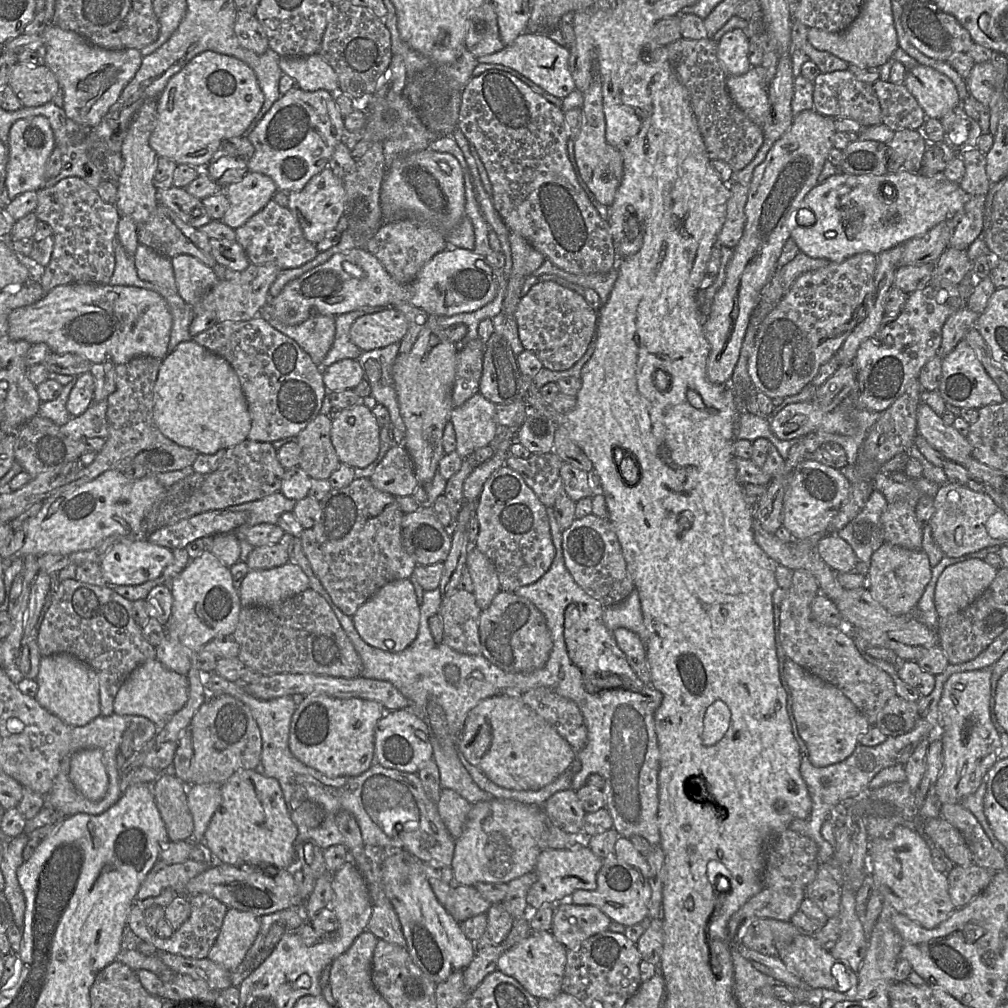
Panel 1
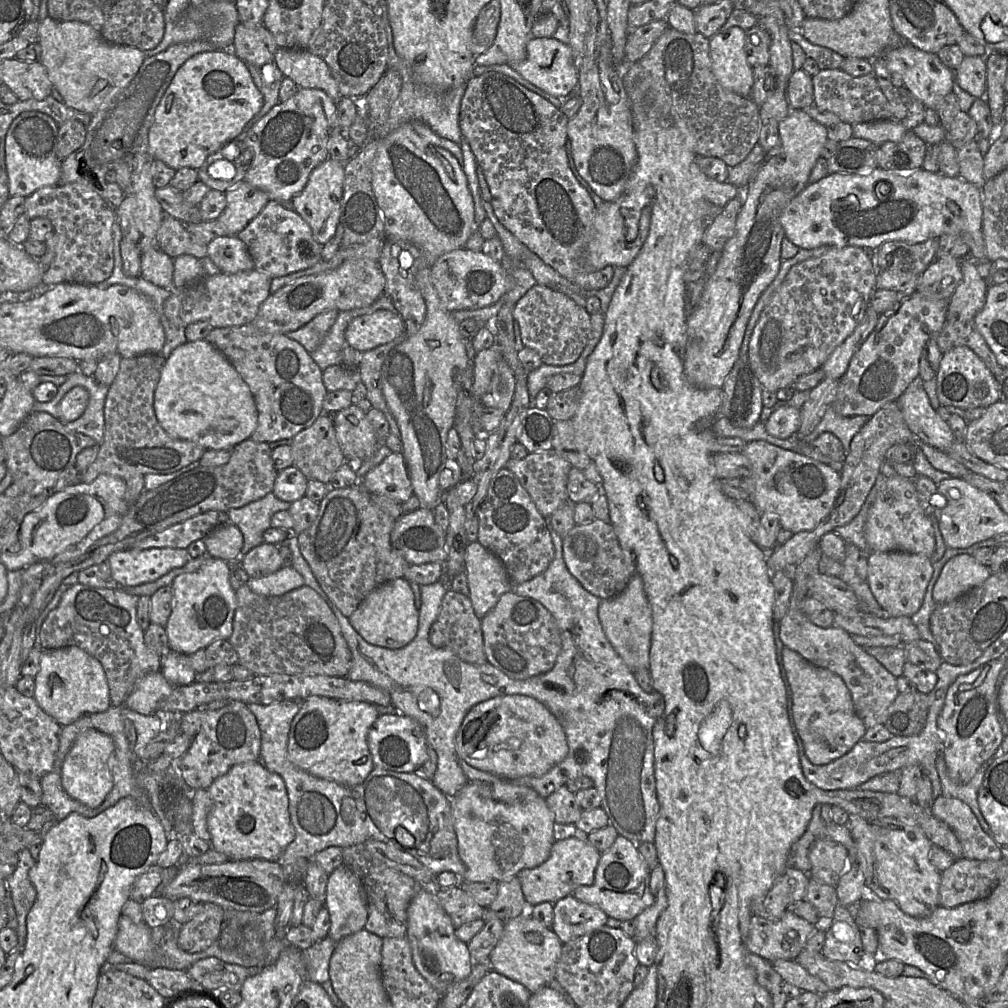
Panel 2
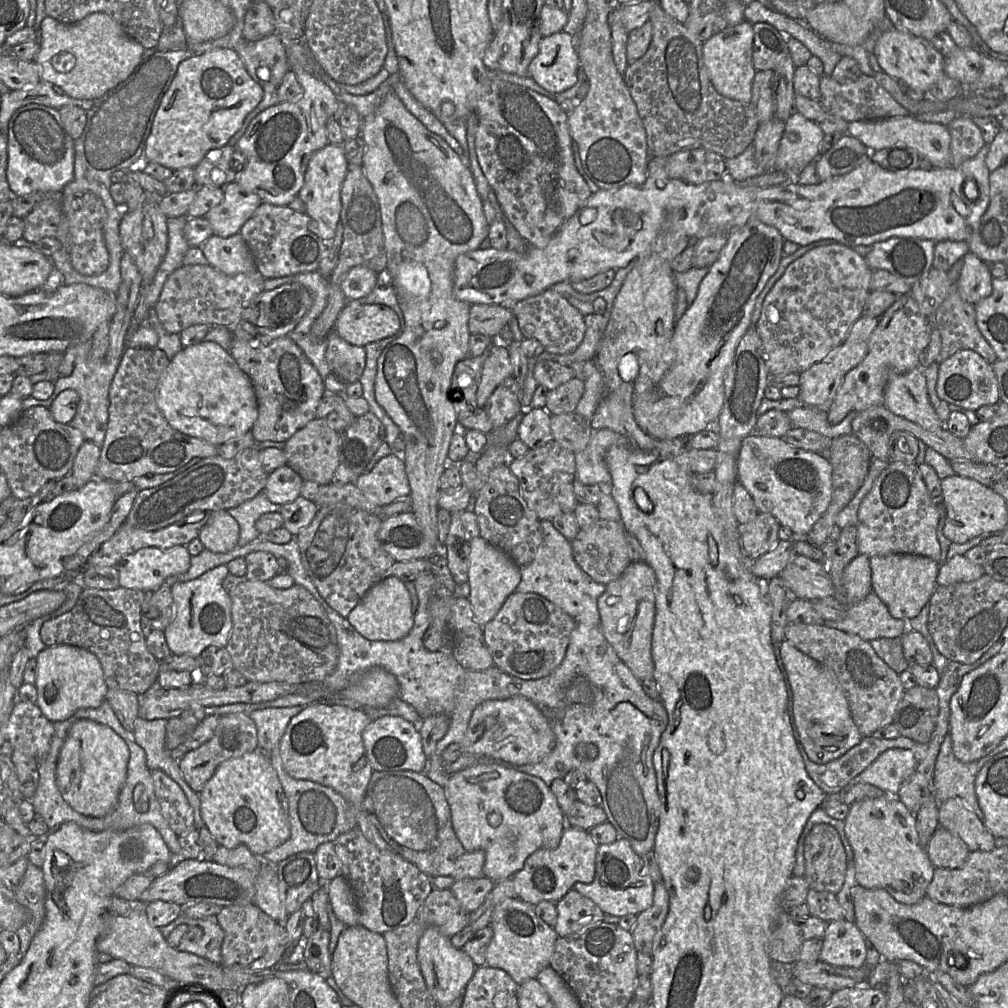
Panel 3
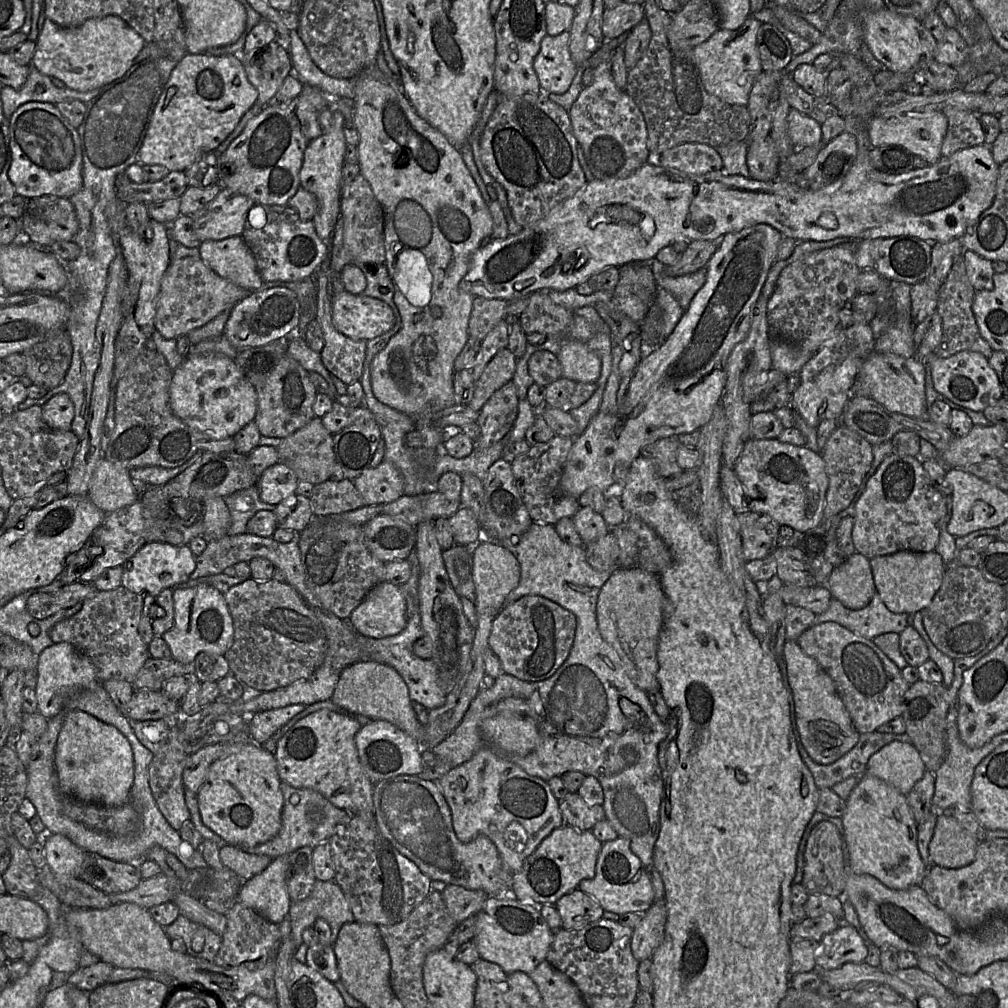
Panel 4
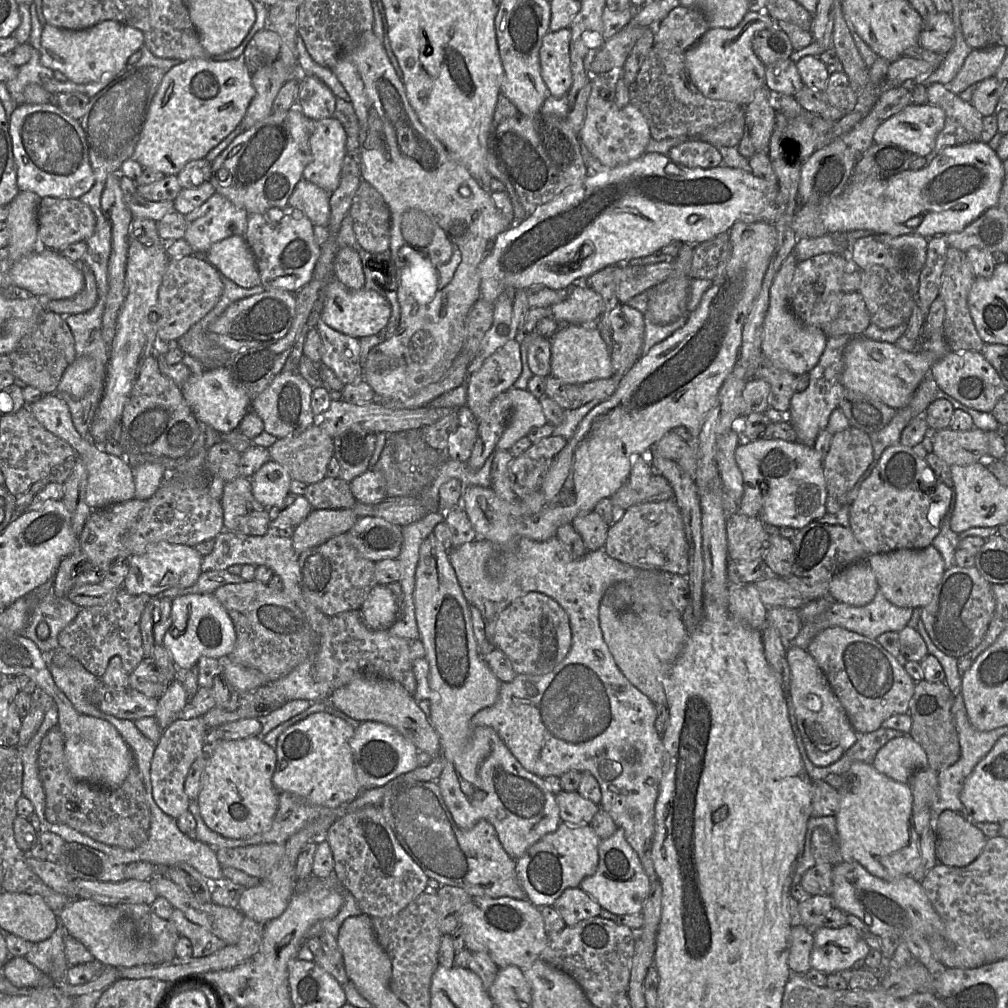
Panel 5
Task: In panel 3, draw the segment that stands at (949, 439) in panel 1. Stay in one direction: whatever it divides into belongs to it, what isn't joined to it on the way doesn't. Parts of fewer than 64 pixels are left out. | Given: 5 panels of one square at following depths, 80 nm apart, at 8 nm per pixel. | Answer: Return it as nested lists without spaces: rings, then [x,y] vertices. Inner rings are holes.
[[[920,366],[890,376],[884,392],[884,406],[925,429],[945,427],[930,402],[924,369]]]

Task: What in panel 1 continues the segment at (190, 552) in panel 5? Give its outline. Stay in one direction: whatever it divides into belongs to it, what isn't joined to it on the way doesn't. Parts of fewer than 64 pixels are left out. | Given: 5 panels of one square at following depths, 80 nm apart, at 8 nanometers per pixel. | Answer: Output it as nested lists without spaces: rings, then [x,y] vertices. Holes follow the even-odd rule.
[[[145,538],[113,545],[99,565],[108,586],[140,585],[160,577],[172,559],[171,549]]]

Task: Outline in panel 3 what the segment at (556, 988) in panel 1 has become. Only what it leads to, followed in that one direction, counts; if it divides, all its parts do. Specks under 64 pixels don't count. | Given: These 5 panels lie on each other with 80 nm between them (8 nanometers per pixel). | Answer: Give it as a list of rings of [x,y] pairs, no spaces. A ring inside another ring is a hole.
[[[518,897],[506,899],[496,906],[490,922],[493,937],[486,949],[486,964],[504,970],[518,985],[536,979],[544,968],[550,966],[559,937],[553,927],[536,915],[534,906]]]

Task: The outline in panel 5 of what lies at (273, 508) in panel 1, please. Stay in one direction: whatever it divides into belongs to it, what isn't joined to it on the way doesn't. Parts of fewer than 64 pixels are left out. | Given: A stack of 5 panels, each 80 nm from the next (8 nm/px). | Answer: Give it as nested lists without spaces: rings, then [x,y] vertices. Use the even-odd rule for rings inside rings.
[[[243,476],[224,483],[220,502],[224,515],[224,531],[234,532],[236,518],[239,516],[267,510],[267,507],[259,503],[253,496],[250,478]]]

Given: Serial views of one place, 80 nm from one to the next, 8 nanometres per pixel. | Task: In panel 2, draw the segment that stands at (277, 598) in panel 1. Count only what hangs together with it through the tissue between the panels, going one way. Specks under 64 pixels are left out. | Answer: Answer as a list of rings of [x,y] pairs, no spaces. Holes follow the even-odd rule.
[[[284,566],[267,576],[249,578],[246,585],[256,594],[278,596],[303,586],[304,579],[292,566]]]

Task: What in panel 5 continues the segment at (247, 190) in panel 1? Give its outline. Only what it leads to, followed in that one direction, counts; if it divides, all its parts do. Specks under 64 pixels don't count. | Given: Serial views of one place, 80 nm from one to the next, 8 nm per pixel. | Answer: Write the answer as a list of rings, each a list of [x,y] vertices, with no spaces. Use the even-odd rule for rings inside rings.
[[[215,193],[200,207],[185,215],[186,232],[184,240],[198,253],[206,254],[209,248],[217,242],[231,236],[243,236],[246,230],[249,213],[236,206],[226,197]]]

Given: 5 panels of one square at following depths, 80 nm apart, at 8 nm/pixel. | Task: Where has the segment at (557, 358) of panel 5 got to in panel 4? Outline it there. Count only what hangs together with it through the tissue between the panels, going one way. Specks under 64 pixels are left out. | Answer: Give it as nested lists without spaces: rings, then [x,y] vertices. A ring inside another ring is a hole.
[[[567,339],[556,354],[562,377],[582,383],[596,382],[601,373],[601,359],[587,343]]]

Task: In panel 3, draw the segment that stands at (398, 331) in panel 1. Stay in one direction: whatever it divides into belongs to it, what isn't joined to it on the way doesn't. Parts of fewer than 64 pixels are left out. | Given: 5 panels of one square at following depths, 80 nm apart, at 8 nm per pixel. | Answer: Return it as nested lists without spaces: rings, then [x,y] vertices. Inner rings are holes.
[[[347,301],[334,329],[348,343],[365,347],[396,334],[400,320],[396,312],[386,305]]]

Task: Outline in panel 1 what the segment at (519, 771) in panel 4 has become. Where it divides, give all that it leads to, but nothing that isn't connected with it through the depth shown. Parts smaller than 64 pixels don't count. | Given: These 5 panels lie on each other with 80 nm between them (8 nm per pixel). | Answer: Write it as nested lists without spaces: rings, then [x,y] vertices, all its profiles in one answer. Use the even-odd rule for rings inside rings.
[[[491,799],[473,803],[459,838],[455,841],[452,869],[454,883],[509,883],[534,871],[541,849],[538,839],[547,815],[543,806],[528,805],[511,799]]]

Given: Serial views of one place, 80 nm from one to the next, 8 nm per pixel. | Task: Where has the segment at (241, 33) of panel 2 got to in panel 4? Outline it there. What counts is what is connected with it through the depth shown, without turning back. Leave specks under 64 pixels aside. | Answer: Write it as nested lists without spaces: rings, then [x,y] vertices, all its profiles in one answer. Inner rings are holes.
[[[276,40],[263,49],[242,55],[241,63],[249,82],[258,91],[255,103],[260,107],[268,105],[292,69],[288,51]]]

